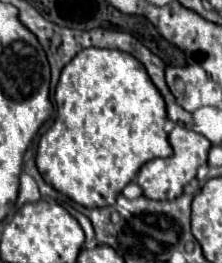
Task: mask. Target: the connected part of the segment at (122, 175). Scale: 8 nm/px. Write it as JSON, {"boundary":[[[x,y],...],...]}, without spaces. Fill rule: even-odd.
{"boundary":[[[98,47],[82,49],[62,69],[56,87],[56,107],[56,121],[40,139],[36,165],[48,185],[84,207],[114,205],[116,197],[136,177],[138,169],[146,161],[172,155],[168,133],[164,131],[166,103],[148,77],[146,67],[142,67],[142,63],[138,63],[138,59],[134,59],[130,53]]]}

